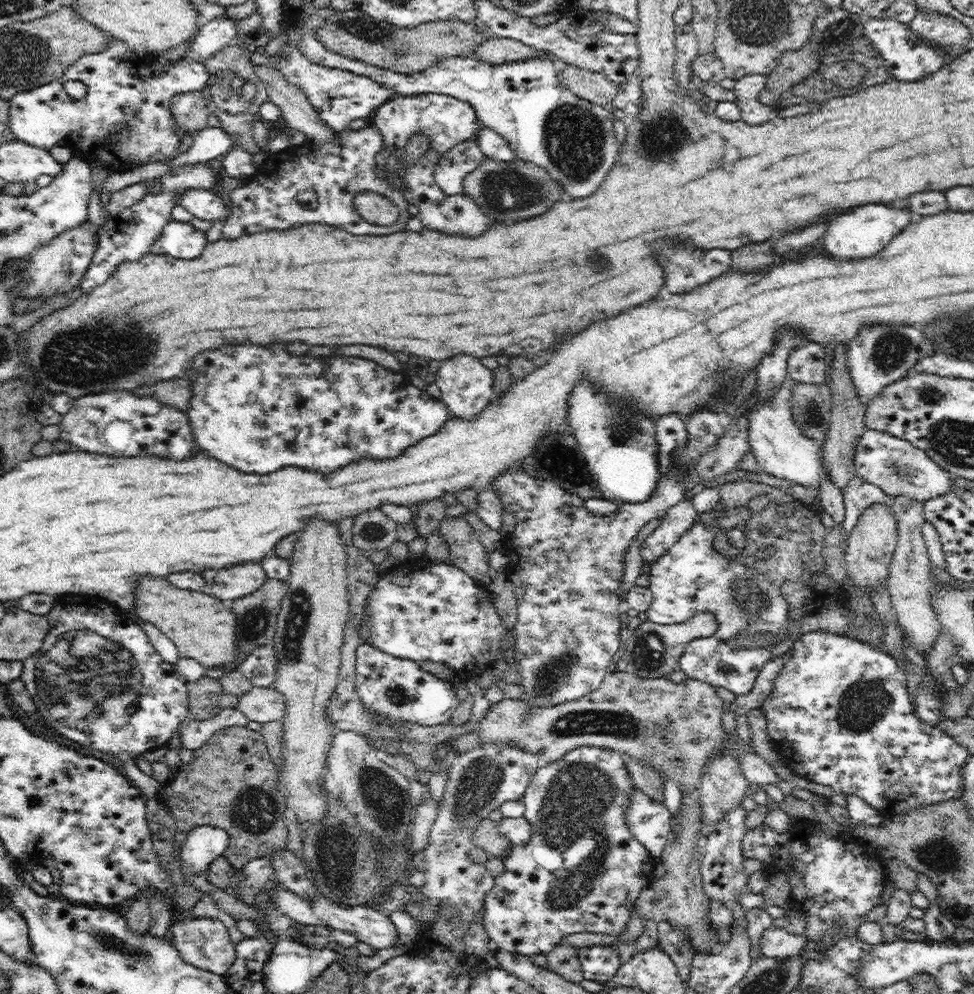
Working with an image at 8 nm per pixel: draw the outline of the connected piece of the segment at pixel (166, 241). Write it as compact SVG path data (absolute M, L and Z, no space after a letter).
M170 220L163 228L162 236L152 242L150 252L190 260L198 258L208 242L206 231L194 228L189 222Z

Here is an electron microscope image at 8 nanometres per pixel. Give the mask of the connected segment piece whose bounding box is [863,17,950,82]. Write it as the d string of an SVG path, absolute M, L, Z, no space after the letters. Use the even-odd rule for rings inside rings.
M866 18L864 19L863 34L866 35L876 45L876 49L882 55L882 63L888 69L888 73L896 76L898 80L906 80L906 82L914 82L914 80L922 80L924 76L936 72L938 68L942 68L948 64L950 60L946 60L944 53L930 44L921 44L920 37L904 23L896 21L894 18Z

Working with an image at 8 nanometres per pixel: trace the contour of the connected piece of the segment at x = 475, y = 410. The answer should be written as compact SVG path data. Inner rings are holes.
M454 356L441 362L435 383L441 392L441 400L446 403L451 415L460 419L474 420L493 399L493 372L474 356Z

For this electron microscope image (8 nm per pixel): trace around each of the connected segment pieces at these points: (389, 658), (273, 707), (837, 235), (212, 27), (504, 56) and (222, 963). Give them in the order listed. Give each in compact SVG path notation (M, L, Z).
M362 642L356 651L355 687L357 695L371 712L388 720L402 720L422 726L451 722L452 714L459 705L454 682L422 670L415 660L382 652L369 642Z
M253 686L238 698L236 706L248 720L265 723L282 721L285 713L285 698L273 686Z
M866 204L858 208L850 208L846 214L834 216L828 224L824 250L832 254L836 260L852 260L852 258L868 258L888 246L890 238L900 234L910 222L908 210L890 208L884 204Z
M227 16L208 21L199 28L194 43L190 44L189 58L196 62L208 60L220 51L226 50L237 36L235 24L236 20Z
M492 36L476 46L474 56L490 64L502 64L504 62L516 62L516 60L530 60L540 56L542 51L528 46L513 38Z
M188 919L172 924L172 944L179 950L184 962L198 968L223 975L236 958L235 944L230 940L226 926L215 919Z

